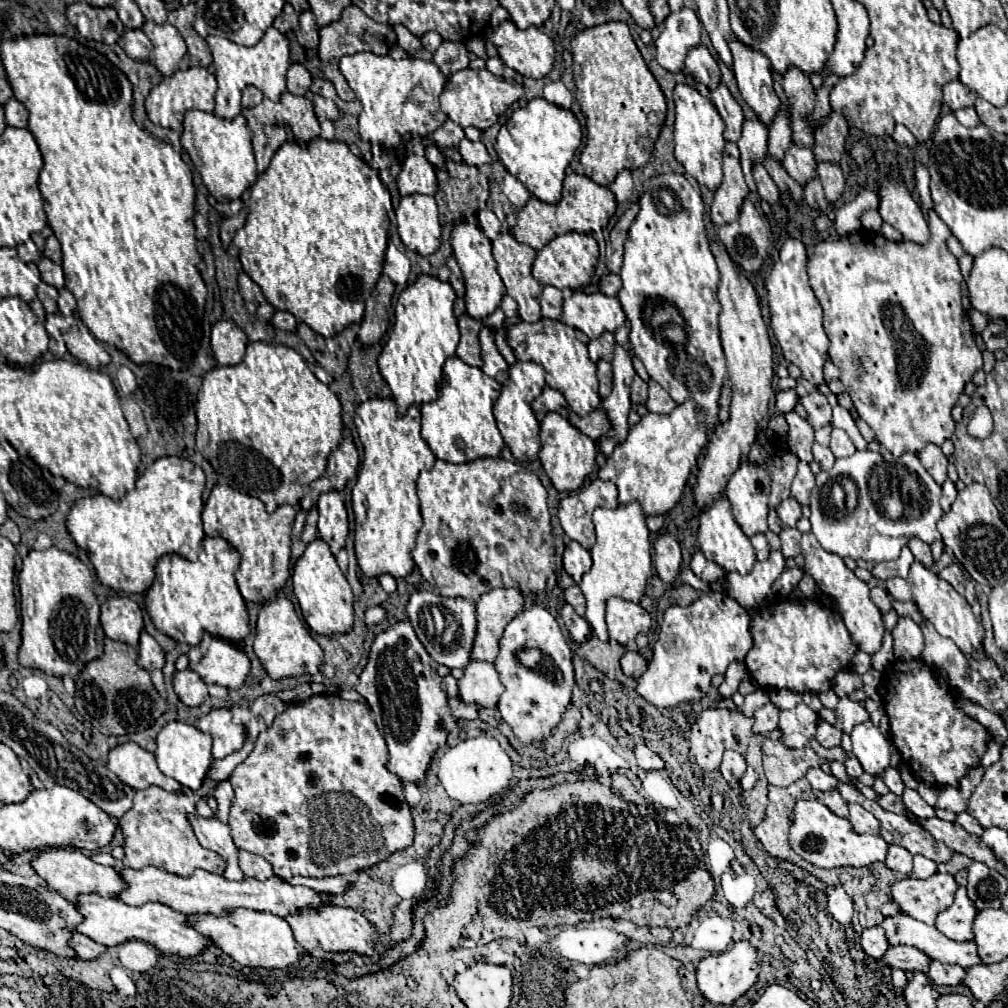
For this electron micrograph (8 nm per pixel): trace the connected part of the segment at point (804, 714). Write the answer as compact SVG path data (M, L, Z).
M797 704L793 710L783 710L779 718L779 730L783 730L783 744L789 748L809 746L809 738L815 736L819 714L807 704Z

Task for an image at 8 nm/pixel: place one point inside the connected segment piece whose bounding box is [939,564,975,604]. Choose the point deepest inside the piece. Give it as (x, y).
(953, 574)

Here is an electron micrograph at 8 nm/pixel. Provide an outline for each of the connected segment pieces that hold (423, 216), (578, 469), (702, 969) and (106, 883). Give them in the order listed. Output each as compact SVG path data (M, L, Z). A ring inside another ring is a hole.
M403 196L397 214L397 230L403 244L423 256L433 254L441 244L441 224L433 196Z
M549 412L541 422L541 446L543 448L539 452L539 460L547 476L551 478L553 486L559 492L577 492L583 486L585 478L595 468L595 456L597 456L595 442L583 432L579 432L565 416L557 412Z
M737 942L731 950L711 954L703 958L697 964L697 988L703 994L703 998L711 1004L725 1004L731 1006L739 996L743 996L757 980L759 974L759 962L757 962L757 950L749 942Z
M53 848L53 850L43 850L39 856L33 860L35 872L55 890L59 892L65 900L75 904L79 894L99 894L107 898L117 898L125 888L125 880L119 876L115 868L105 868L101 864L95 864L89 856L85 856L81 850L75 848Z

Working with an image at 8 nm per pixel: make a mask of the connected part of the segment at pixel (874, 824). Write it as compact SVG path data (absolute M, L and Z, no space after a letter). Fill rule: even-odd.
M849 804L849 822L857 834L879 834L879 820L867 812L861 804Z

